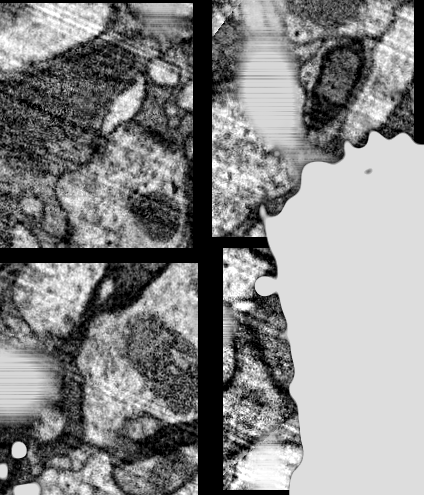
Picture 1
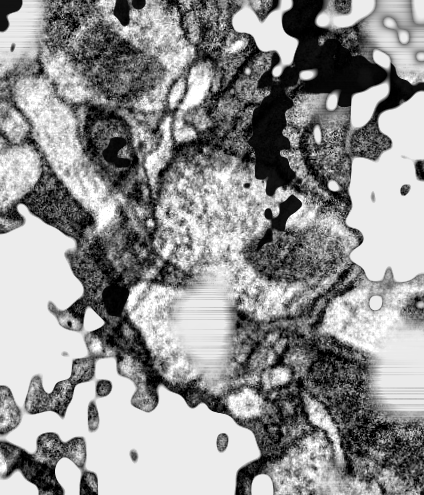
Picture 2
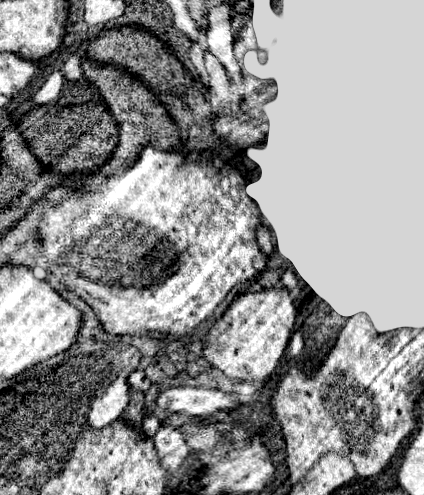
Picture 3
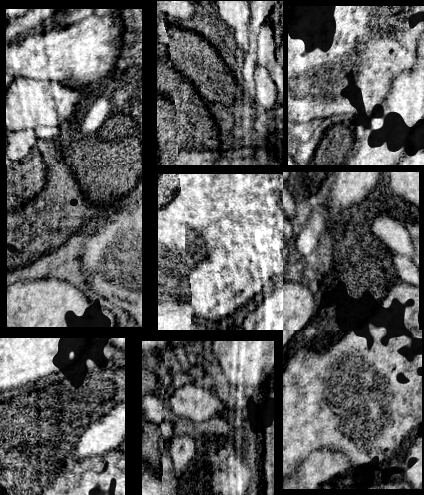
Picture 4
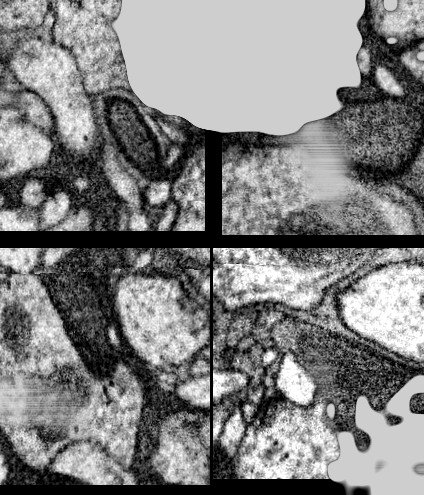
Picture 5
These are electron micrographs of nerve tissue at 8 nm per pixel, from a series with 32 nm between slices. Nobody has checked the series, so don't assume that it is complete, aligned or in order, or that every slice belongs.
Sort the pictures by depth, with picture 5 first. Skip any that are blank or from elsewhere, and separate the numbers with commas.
5, 3, 4, 1, 2

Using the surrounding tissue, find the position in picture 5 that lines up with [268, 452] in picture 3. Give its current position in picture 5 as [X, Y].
[157, 442]

